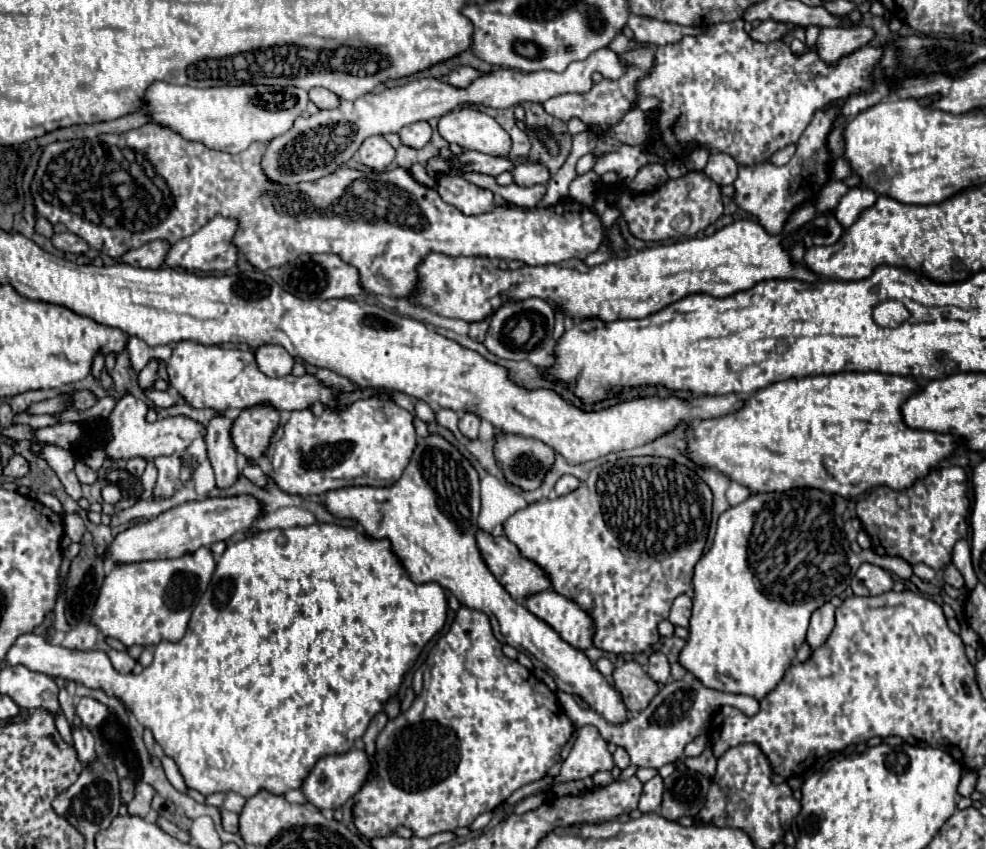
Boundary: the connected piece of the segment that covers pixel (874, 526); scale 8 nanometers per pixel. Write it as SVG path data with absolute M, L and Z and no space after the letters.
M961 467L931 471L905 491L875 487L857 503L857 517L871 537L873 551L905 559L909 565L925 563L939 571L951 563L953 545L969 533L966 522L969 513L967 475Z

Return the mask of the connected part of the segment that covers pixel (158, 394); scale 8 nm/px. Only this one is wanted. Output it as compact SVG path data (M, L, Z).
M143 389L143 395L145 395L151 403L155 403L157 407L171 407L173 403L183 401L177 393L173 395L173 393L167 393L167 391L157 391L157 389Z

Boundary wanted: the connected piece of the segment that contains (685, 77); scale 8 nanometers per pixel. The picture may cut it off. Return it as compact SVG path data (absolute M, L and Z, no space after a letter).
M737 19L731 23L711 25L703 35L689 35L677 43L657 47L655 67L649 77L639 81L637 93L639 99L657 97L661 101L661 109L653 119L655 137L659 137L667 147L671 147L677 157L681 155L683 147L677 141L673 127L679 119L683 119L683 129L687 129L685 153L689 153L693 147L707 147L709 151L729 153L739 165L751 165L767 161L777 149L797 143L803 129L809 125L815 109L823 109L833 101L841 101L853 93L867 91L871 87L871 71L879 63L881 53L881 47L865 45L855 53L839 59L835 65L827 65L817 57L815 49L805 51L803 57L795 57L783 41L753 41L745 33L743 21Z

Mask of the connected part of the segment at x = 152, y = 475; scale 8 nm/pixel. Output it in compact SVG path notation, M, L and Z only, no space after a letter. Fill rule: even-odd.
M147 461L147 467L145 467L143 477L141 477L141 485L143 485L143 489L145 489L145 493L143 493L145 499L151 497L151 491L153 491L155 479L157 479L157 467L155 467L153 461Z

